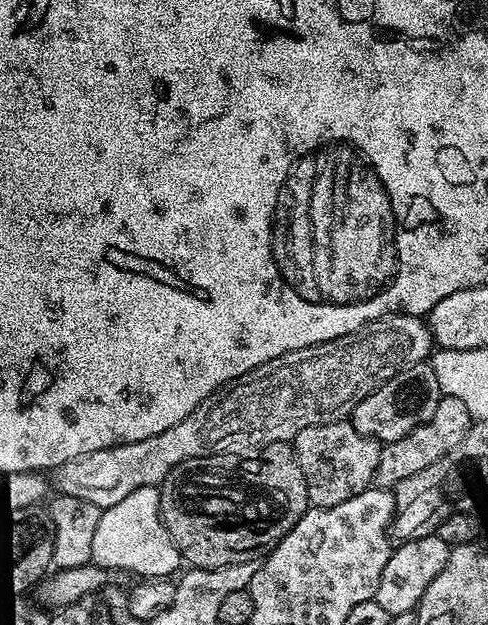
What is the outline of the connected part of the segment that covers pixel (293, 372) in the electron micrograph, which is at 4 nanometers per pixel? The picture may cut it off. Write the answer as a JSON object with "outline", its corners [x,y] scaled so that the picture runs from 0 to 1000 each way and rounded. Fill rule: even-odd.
{"outline":[[[799,502],[793,509],[756,517],[752,525],[730,534],[695,538],[652,554],[613,557],[605,563],[557,573],[553,579],[541,579],[514,595],[490,602],[480,611],[467,611],[463,618],[443,624],[432,635],[408,645],[391,666],[367,672],[359,685],[342,685],[342,691],[326,691],[326,698],[301,698],[301,704],[277,704],[268,710],[164,726],[154,736],[137,736],[137,742],[107,754],[105,771],[109,765],[119,792],[178,800],[178,806],[209,813],[234,810],[285,781],[328,779],[350,749],[387,739],[393,733],[436,733],[443,726],[502,730],[512,723],[533,722],[535,715],[547,710],[592,707],[631,682],[713,670],[723,654],[746,637],[760,634],[760,627],[777,622],[791,605],[805,605],[820,592],[869,581],[889,560],[887,533],[861,507],[844,502]]]}

